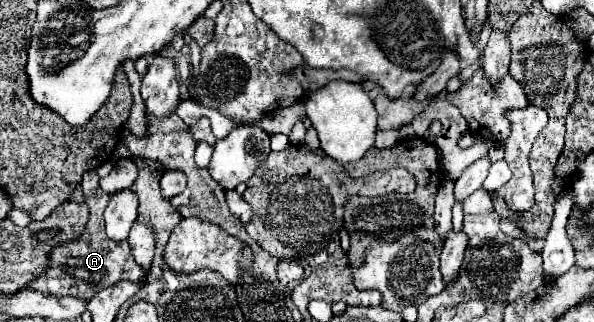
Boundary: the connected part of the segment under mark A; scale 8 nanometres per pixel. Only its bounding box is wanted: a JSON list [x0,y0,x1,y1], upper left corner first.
[30,170,146,302]

